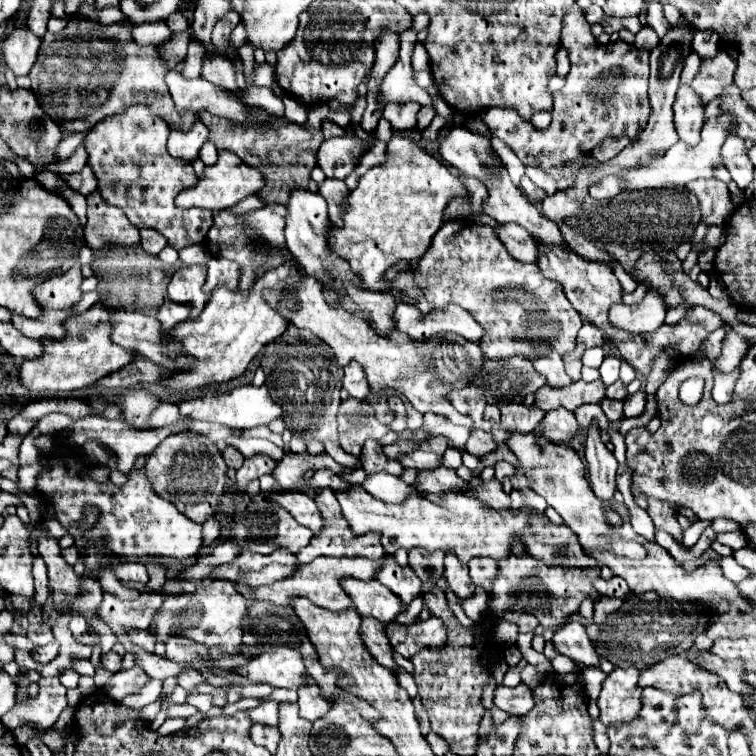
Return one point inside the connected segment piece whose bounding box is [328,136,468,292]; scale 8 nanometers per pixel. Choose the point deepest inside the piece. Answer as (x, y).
(397, 208)

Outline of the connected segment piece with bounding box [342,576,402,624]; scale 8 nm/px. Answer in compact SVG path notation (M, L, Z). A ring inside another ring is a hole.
M350 576L342 580L342 588L352 598L354 608L362 616L372 616L388 624L402 612L402 604L394 596L394 592L390 592L386 586L382 586L376 580L364 582L364 580L356 580Z

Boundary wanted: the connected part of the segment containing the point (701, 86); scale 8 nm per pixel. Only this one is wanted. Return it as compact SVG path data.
M721 42L718 54L714 58L702 60L700 72L696 74L696 78L692 82L692 88L694 88L696 94L700 94L700 98L704 100L704 106L708 102L712 102L722 92L724 86L734 82L736 62L725 47L726 43Z

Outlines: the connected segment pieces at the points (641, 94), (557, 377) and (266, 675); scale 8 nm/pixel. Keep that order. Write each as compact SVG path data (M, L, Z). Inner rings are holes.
M572 4L564 8L564 24L562 24L562 46L568 51L571 63L566 75L566 84L560 92L554 94L552 122L546 130L534 128L534 124L526 124L518 120L516 110L490 108L482 114L482 120L488 124L492 136L500 138L506 146L510 146L516 156L530 166L538 166L546 170L556 162L574 160L580 152L592 150L596 142L602 142L606 136L628 136L636 138L648 124L650 118L650 100L648 100L648 62L638 54L634 46L628 44L620 54L608 54L604 62L604 54L611 52L616 43L605 45L597 43L591 32L591 25L586 22L580 6ZM600 76L610 76L614 86L606 86L604 90L594 90Z
M550 350L548 354L536 358L532 364L534 364L534 368L536 368L540 374L544 374L544 376L548 378L548 384L554 386L554 388L568 386L568 384L572 382L570 376L564 372L564 362L562 362L560 354L554 352L554 350Z
M270 646L262 654L254 656L248 664L240 668L230 668L230 672L246 676L250 684L268 684L274 688L298 690L304 686L304 660L298 650L288 646Z

